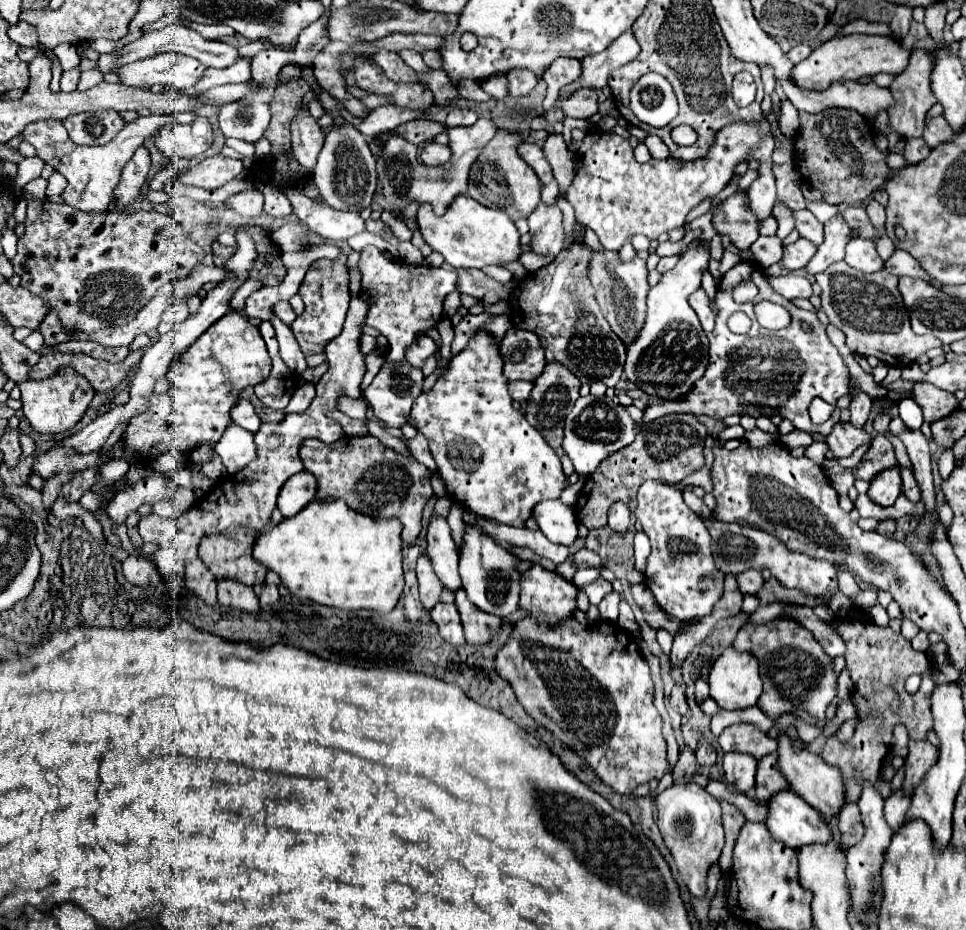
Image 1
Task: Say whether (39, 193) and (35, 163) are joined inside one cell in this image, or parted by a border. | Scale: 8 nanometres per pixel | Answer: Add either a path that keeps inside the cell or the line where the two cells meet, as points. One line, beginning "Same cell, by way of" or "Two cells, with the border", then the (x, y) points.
Two cells, with the border (20, 190), (27, 183), (30, 183), (31, 181), (34, 181), (35, 179), (38, 179), (41, 176)

